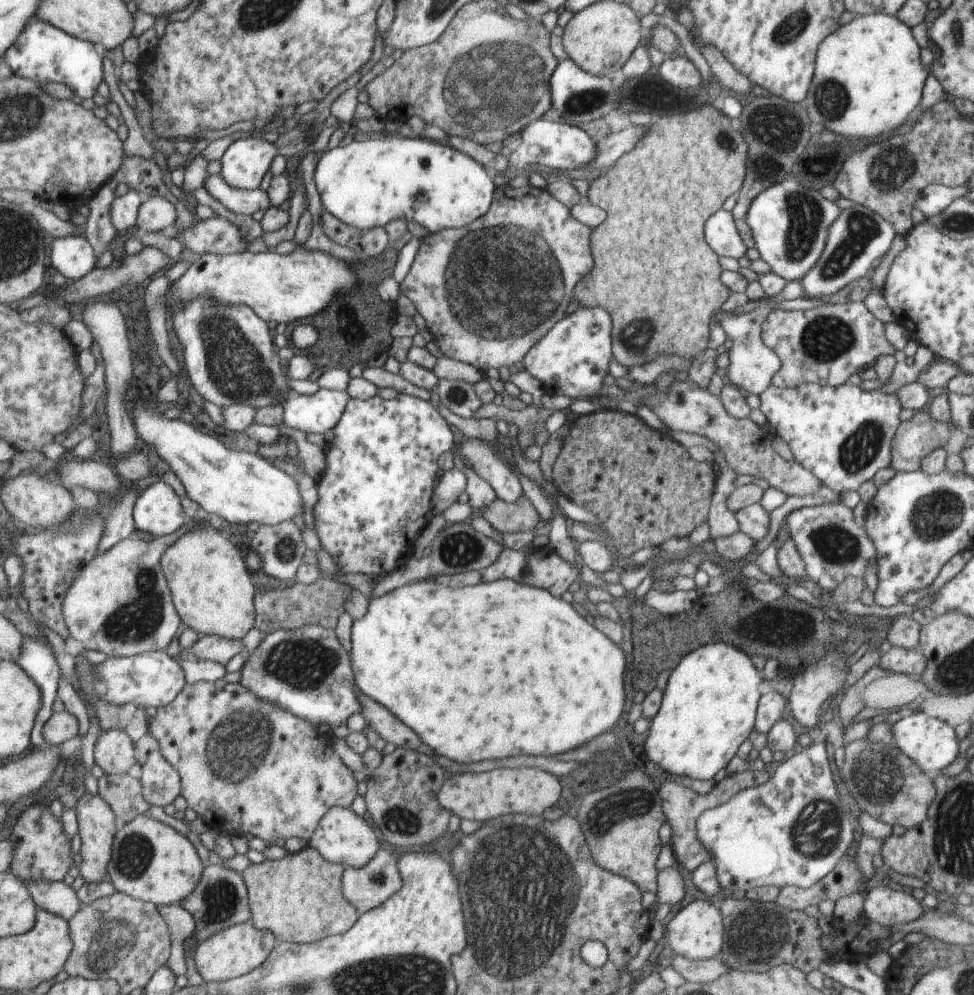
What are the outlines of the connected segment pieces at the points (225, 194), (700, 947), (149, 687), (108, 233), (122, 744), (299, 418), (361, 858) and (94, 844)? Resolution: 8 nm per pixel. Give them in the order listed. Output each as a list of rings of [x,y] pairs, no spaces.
[[[220,173],[208,175],[203,182],[208,194],[225,209],[237,215],[252,215],[257,210],[268,210],[270,199],[267,192],[258,189],[239,189],[230,186]]]
[[[694,900],[682,908],[666,926],[668,942],[674,955],[693,961],[703,961],[721,954],[724,944],[724,921],[720,909],[707,900]]]
[[[150,651],[131,657],[110,657],[96,666],[96,672],[106,687],[105,701],[116,706],[128,704],[143,709],[166,707],[174,702],[187,686],[187,680],[178,658],[170,657],[166,651]]]
[[[112,178],[105,185],[102,185],[88,202],[91,211],[87,223],[84,225],[83,234],[95,250],[97,259],[104,252],[108,252],[109,244],[114,235],[109,210],[111,202],[115,199],[114,193],[117,185],[118,180]]]
[[[104,728],[95,743],[94,758],[106,775],[127,773],[134,764],[134,748],[125,732],[116,732],[114,728]]]
[[[319,389],[312,395],[293,394],[284,404],[283,425],[306,434],[324,434],[336,426],[350,399],[346,391],[333,389]]]
[[[332,807],[318,823],[318,828],[307,841],[308,847],[316,849],[318,854],[329,863],[340,863],[345,867],[361,869],[368,864],[369,860],[380,850],[380,842],[374,833],[374,830],[364,821],[361,816],[356,815],[354,811],[344,807]]]
[[[86,791],[79,795],[75,809],[82,856],[82,864],[77,870],[77,874],[80,874],[85,882],[90,884],[102,882],[106,876],[106,864],[110,862],[110,856],[114,854],[114,834],[117,833],[116,826],[114,826],[114,813],[108,804],[100,798],[100,795],[93,796]]]

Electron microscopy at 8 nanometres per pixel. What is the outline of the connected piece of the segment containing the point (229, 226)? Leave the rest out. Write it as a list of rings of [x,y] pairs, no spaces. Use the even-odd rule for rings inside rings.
[[[223,217],[203,220],[185,231],[178,229],[176,238],[194,254],[229,255],[248,251],[246,237],[236,225]]]

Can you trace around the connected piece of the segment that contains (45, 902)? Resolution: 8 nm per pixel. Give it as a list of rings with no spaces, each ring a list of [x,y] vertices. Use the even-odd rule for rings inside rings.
[[[24,881],[41,909],[70,920],[82,905],[70,882]]]

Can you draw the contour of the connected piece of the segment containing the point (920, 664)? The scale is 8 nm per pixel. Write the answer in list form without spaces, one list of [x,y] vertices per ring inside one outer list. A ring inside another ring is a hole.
[[[890,646],[882,654],[878,666],[888,672],[920,676],[926,668],[926,660],[920,650]]]

